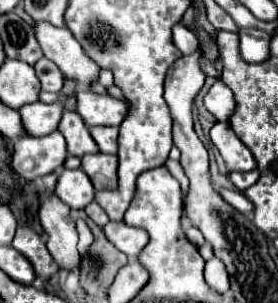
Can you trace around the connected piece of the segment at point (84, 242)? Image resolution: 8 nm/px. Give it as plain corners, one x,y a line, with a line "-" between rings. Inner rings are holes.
77,217
75,221
77,221
77,231
79,231
79,251
83,253
93,243
93,233
81,217

